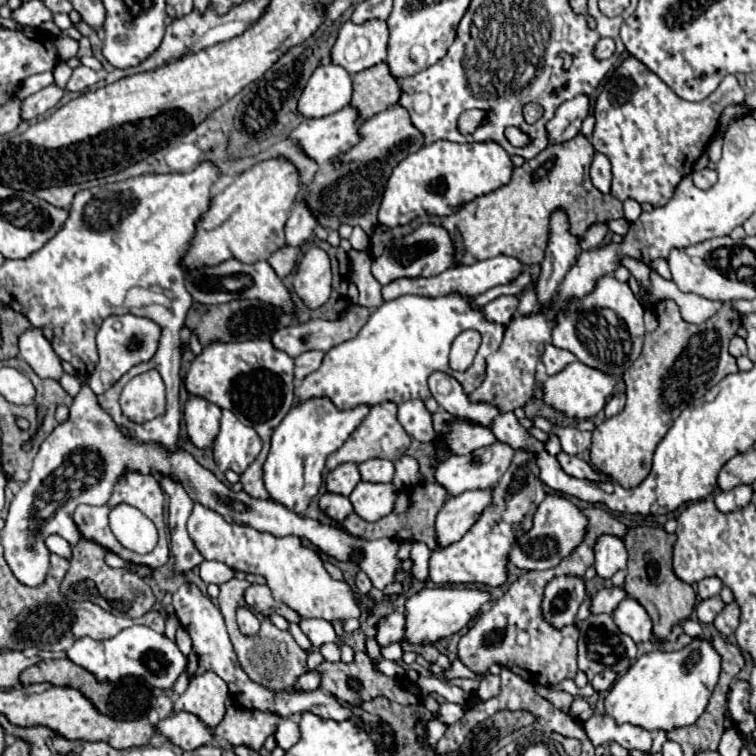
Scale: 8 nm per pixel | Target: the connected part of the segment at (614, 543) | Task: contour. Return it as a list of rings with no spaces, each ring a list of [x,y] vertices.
[[[599,535],[595,541],[595,569],[603,579],[611,579],[615,571],[625,569],[627,549],[623,539],[615,535]]]

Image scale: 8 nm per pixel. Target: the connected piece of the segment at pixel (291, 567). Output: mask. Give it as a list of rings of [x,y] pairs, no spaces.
[[[195,503],[187,531],[203,559],[221,561],[235,571],[263,575],[275,599],[295,609],[301,617],[321,617],[327,621],[361,617],[361,609],[353,601],[351,587],[343,581],[333,581],[325,571],[319,553],[307,547],[299,537],[273,537],[269,533],[259,533],[247,525],[227,523],[219,513],[203,507],[201,503]]]

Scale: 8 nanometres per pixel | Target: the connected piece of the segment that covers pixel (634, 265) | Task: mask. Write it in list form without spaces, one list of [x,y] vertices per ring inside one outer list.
[[[621,257],[619,263],[623,267],[627,267],[631,271],[631,275],[635,275],[635,279],[641,283],[641,285],[647,285],[649,283],[649,267],[643,263],[643,261],[637,261],[637,259],[631,259],[631,257]]]

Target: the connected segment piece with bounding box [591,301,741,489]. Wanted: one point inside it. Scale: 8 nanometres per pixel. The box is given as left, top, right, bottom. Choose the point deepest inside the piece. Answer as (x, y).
(679, 362)

